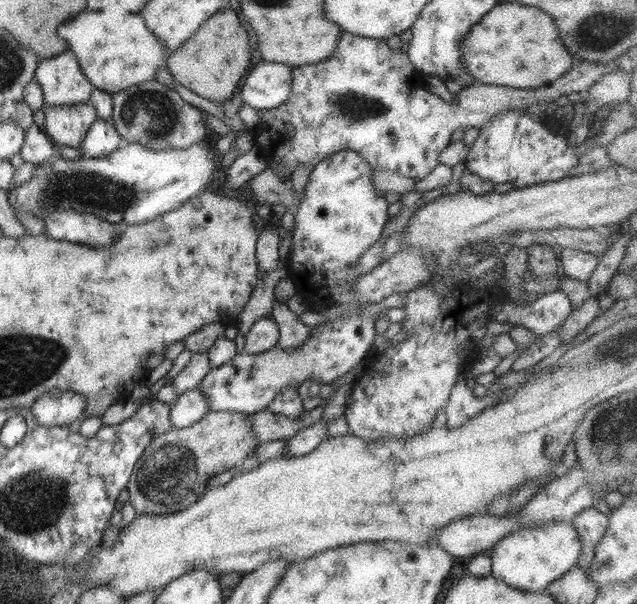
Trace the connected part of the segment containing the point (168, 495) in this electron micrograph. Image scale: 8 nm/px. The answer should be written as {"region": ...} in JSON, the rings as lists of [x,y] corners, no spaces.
{"region":[[[209,411],[199,422],[187,428],[171,428],[156,436],[139,457],[126,486],[136,514],[164,515],[183,510],[197,501],[198,497],[209,488],[208,482],[211,477],[229,469],[238,470],[241,462],[249,456],[253,447],[257,446],[252,424],[250,424],[251,415],[244,412]]]}

